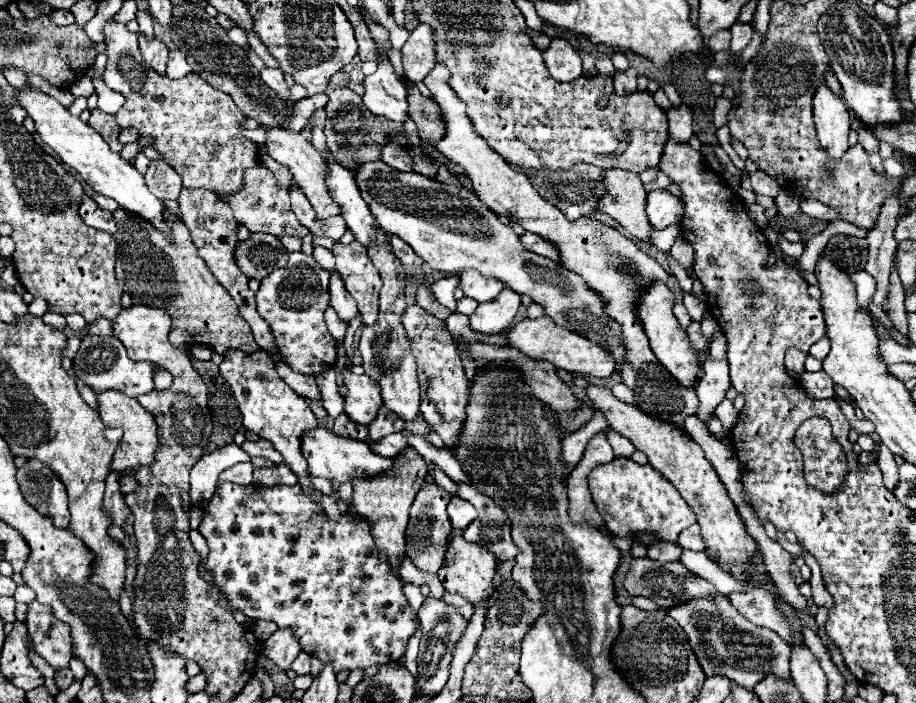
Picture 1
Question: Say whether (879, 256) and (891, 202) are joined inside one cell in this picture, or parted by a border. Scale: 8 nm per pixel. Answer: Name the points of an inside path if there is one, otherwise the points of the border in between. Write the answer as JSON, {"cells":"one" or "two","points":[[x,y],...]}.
{"cells":"one","points":[[885,245]]}

